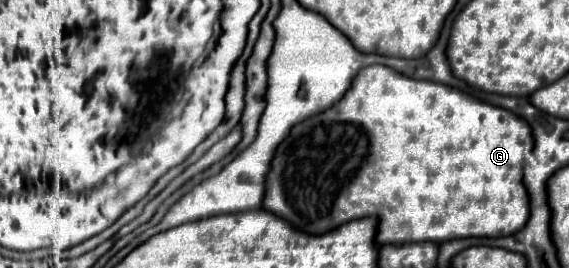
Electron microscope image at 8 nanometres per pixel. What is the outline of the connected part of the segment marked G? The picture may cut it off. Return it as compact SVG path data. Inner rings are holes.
M371 65L363 67L359 75L355 75L355 83L347 89L347 95L335 107L329 107L327 111L321 111L319 115L313 115L301 123L297 123L287 139L279 143L275 149L271 169L265 179L265 195L263 195L263 209L269 213L289 221L295 229L311 233L311 235L321 235L327 233L343 223L349 223L353 219L361 217L375 217L379 219L379 237L375 239L377 245L385 243L423 243L423 241L451 241L451 239L465 239L465 237L503 237L503 235L513 235L527 223L527 189L523 187L523 159L525 155L533 149L531 141L531 129L529 125L521 119L515 117L507 109L493 107L489 103L483 103L459 89L433 83L433 81L417 81L409 79L401 73L395 73L393 69L385 65Z

